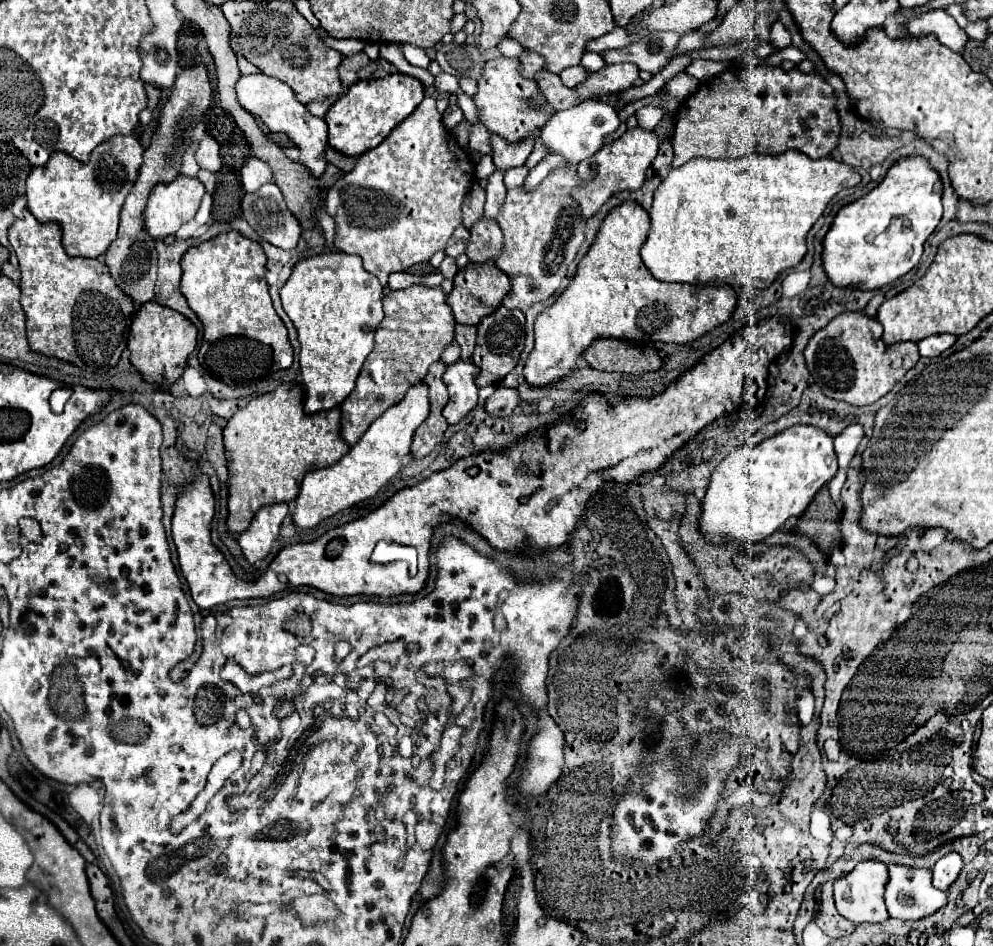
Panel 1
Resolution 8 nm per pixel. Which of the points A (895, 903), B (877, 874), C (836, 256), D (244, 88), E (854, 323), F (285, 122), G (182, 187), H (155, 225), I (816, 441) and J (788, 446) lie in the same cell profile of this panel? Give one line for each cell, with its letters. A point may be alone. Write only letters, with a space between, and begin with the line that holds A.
A
B
C
D F
E
G H
I J

